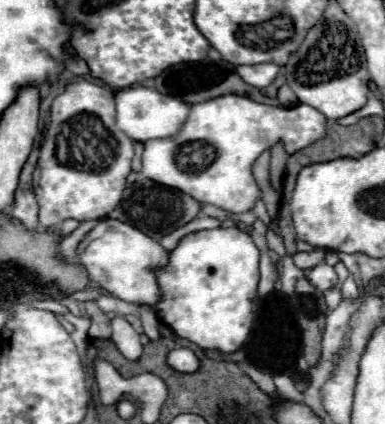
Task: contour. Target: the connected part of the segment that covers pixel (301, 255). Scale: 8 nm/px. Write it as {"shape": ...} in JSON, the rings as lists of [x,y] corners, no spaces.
{"shape":[[[313,250],[313,252],[295,252],[293,254],[295,266],[301,270],[311,270],[313,266],[321,264],[325,260],[325,250]]]}

